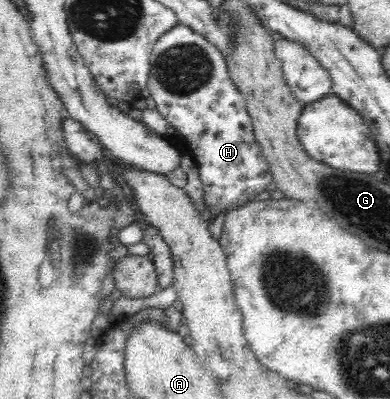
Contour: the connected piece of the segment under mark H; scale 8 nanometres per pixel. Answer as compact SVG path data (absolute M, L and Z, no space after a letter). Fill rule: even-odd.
M176 23L172 29L160 35L149 61L150 99L166 119L168 127L174 127L176 135L182 137L185 152L197 163L202 182L202 204L206 206L210 218L213 220L220 213L228 213L249 204L266 193L266 188L273 182L273 175L255 138L245 99L230 79L223 53L194 29Z

